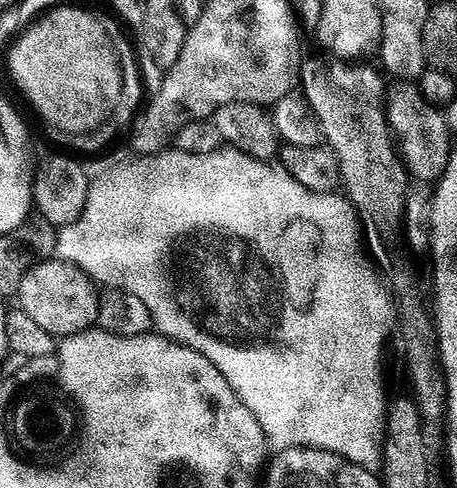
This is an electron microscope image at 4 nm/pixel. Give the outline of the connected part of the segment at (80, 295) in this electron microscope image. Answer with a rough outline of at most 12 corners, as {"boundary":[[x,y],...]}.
{"boundary":[[70,260],[21,278],[18,307],[56,338],[95,324],[97,285]]}

